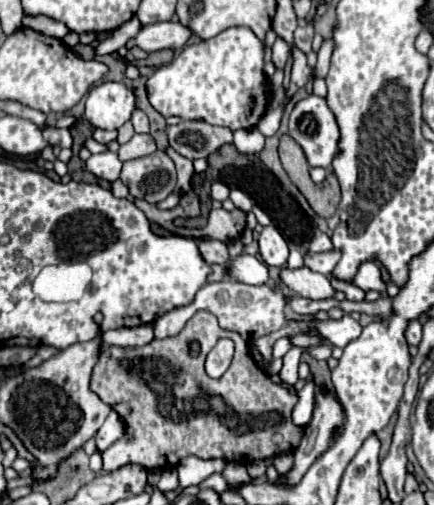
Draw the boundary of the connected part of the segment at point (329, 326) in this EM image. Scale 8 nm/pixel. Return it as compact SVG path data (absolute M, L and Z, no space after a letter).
M344 315L338 321L318 321L316 329L334 345L334 347L346 347L352 339L356 339L362 333L362 325L352 319L350 315Z

